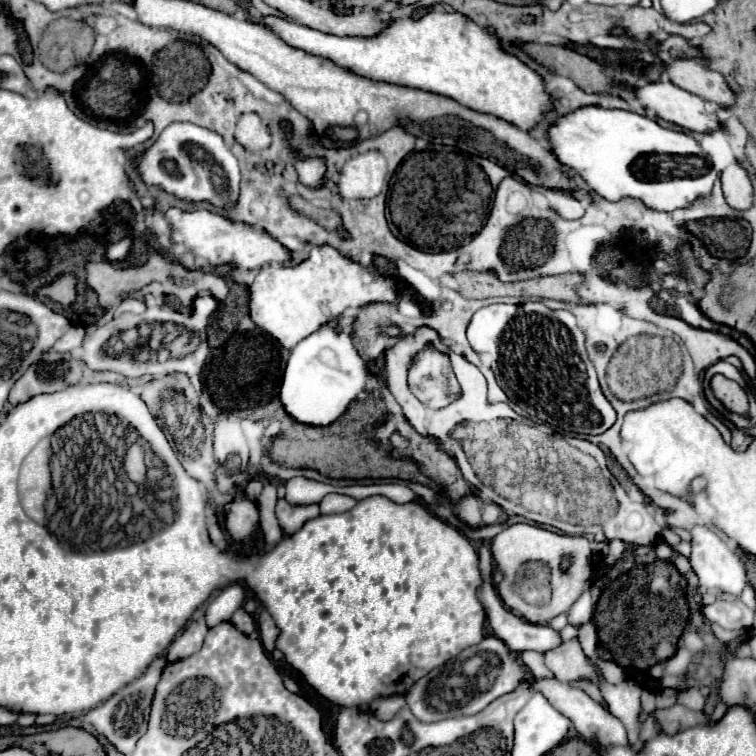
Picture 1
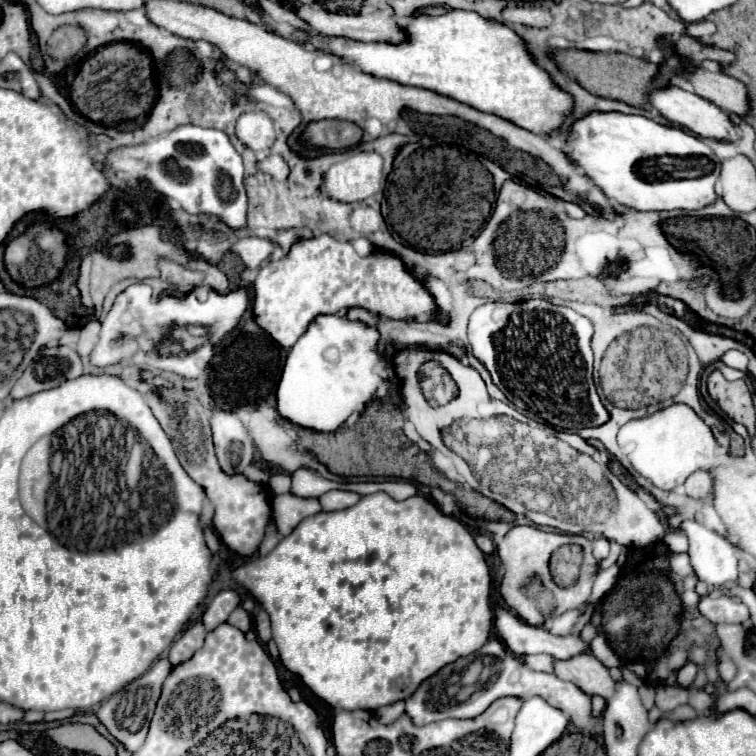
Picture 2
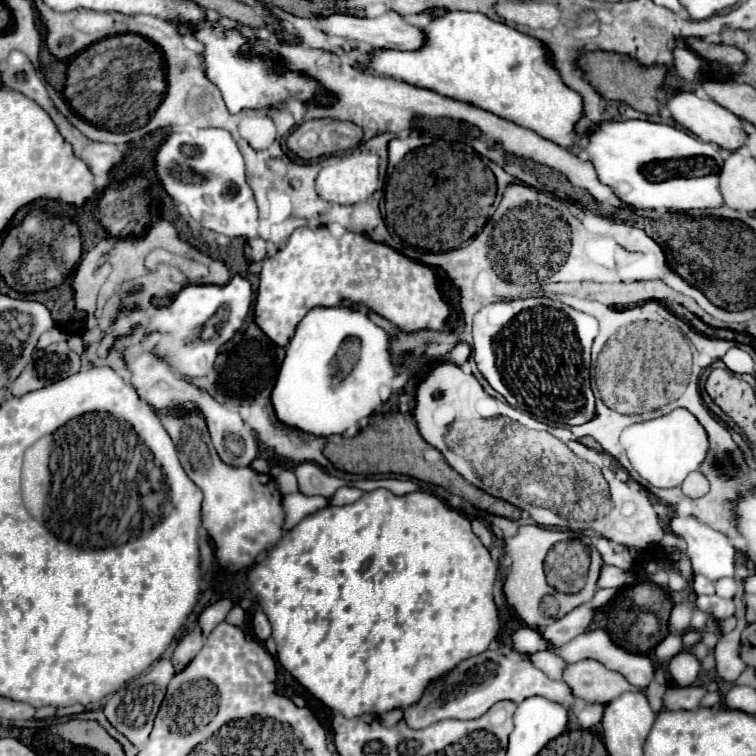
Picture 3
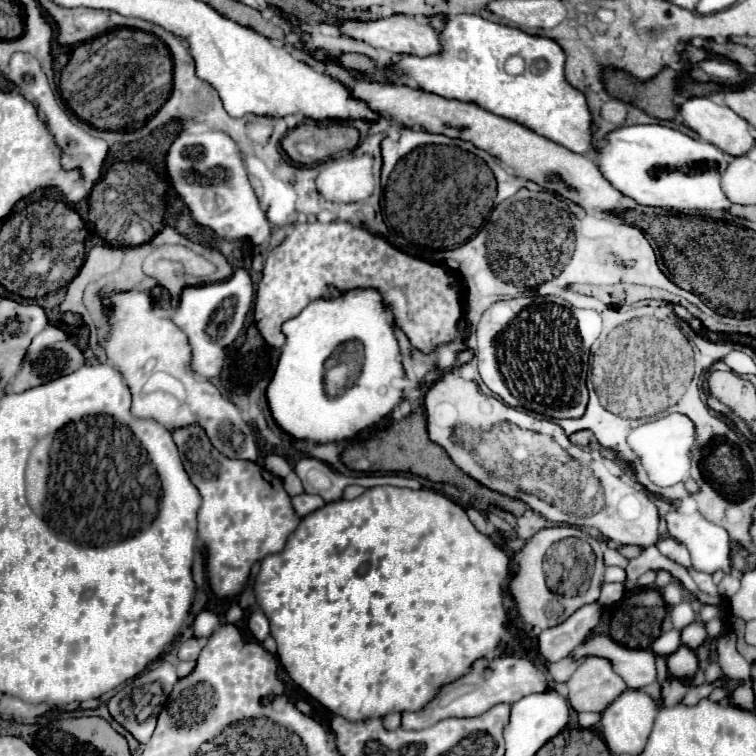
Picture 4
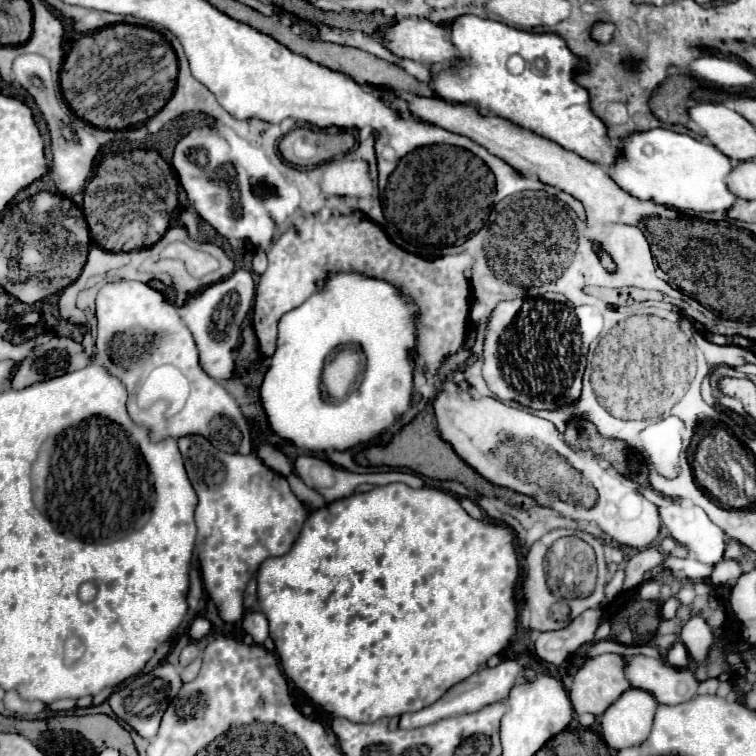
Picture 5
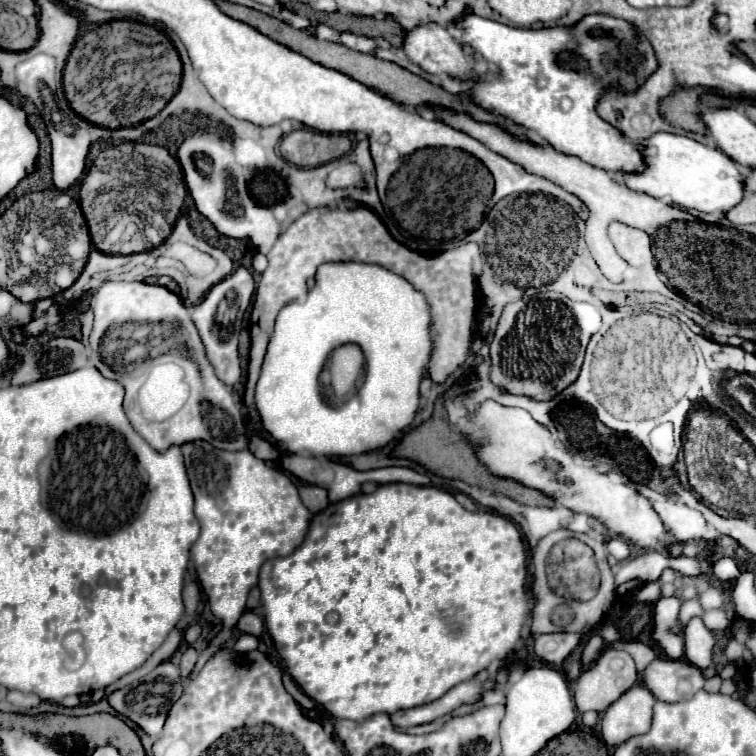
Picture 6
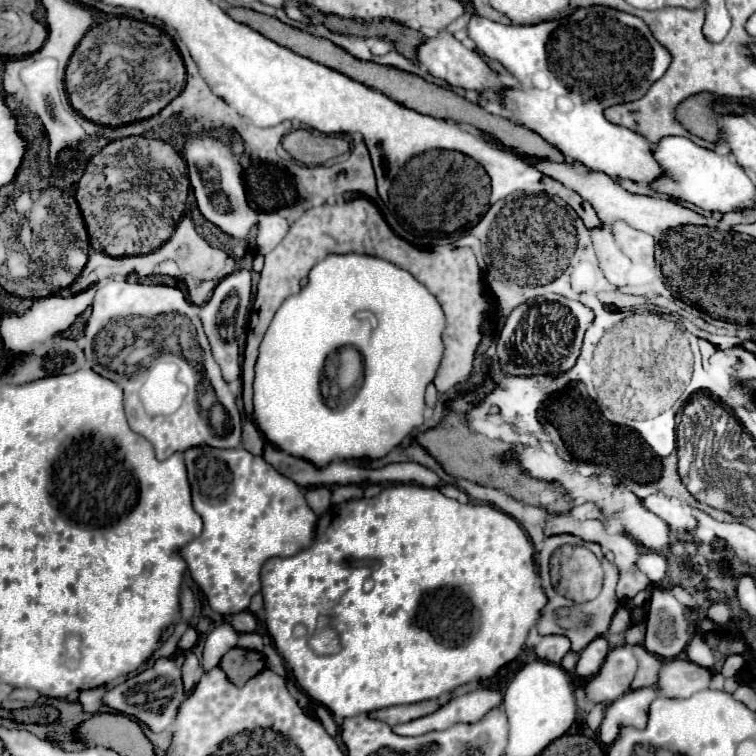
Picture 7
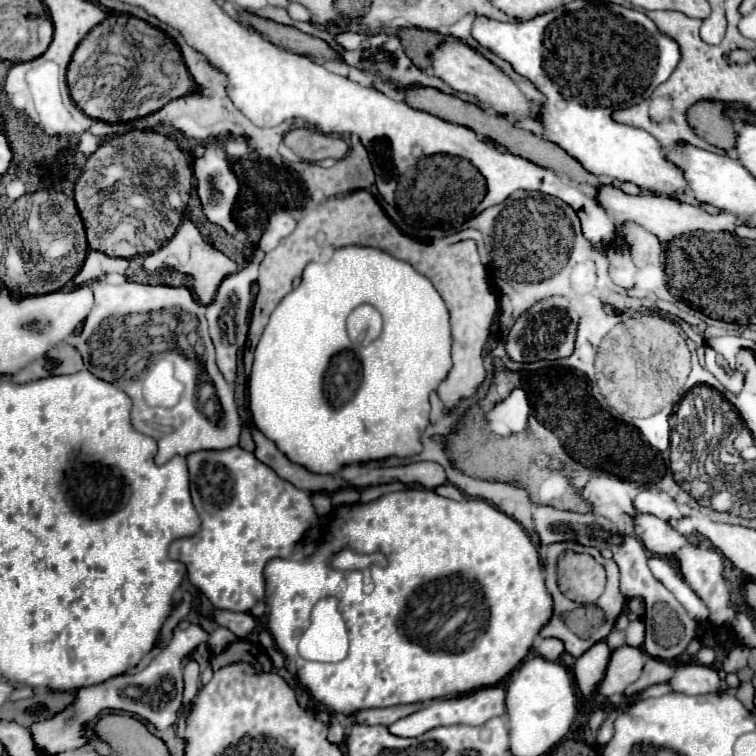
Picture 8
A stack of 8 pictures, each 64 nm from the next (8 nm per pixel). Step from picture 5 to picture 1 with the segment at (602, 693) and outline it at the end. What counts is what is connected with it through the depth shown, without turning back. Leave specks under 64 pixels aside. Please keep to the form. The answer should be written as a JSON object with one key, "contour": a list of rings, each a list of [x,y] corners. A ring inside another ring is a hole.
{"contour":[[[578,638],[566,640],[564,644],[560,644],[560,648],[552,648],[552,652],[542,652],[542,656],[544,664],[554,672],[560,682],[588,678],[598,684],[598,678],[594,676],[594,670],[588,664],[588,658],[580,648]]]}

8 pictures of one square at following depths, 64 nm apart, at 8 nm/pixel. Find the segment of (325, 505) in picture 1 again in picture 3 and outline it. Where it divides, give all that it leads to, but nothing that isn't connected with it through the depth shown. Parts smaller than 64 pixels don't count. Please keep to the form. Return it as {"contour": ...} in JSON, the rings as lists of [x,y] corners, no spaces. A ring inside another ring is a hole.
{"contour":[[[345,486],[338,489],[333,496],[328,498],[328,504],[330,504],[330,506],[344,506],[344,504],[352,504],[352,502],[356,502],[363,493],[363,491],[356,487]]]}

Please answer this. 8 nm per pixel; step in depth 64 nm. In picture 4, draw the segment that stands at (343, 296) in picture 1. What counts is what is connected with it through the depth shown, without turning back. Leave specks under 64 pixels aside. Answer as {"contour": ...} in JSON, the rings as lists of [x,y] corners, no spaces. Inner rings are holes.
{"contour":[[[308,222],[298,224],[282,240],[282,244],[266,256],[262,278],[256,292],[254,320],[264,340],[270,346],[280,348],[284,344],[284,334],[282,334],[284,320],[298,316],[312,300],[330,298],[332,288],[336,292],[346,292],[348,288],[376,288],[378,292],[384,292],[384,304],[392,308],[394,324],[408,336],[410,344],[422,352],[432,352],[436,346],[456,338],[456,324],[462,316],[460,286],[454,276],[456,268],[458,268],[456,262],[446,262],[444,266],[440,266],[412,258],[390,246],[384,238],[372,236],[366,228],[348,222],[332,222],[332,244],[328,244],[328,236],[324,236],[324,228],[320,228],[320,224],[308,224]]]}

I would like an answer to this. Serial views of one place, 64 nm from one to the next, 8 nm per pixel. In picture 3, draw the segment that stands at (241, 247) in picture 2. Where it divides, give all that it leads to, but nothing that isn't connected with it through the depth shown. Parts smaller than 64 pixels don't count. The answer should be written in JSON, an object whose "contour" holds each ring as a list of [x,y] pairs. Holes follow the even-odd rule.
{"contour":[[[254,238],[254,240],[248,240],[246,246],[244,246],[244,256],[250,260],[250,262],[262,262],[266,258],[266,242],[262,238]]]}

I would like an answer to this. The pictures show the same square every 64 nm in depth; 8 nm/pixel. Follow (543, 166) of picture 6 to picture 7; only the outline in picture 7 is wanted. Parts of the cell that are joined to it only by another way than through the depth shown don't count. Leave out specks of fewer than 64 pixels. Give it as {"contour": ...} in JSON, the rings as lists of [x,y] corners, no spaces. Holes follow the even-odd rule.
{"contour":[[[520,154],[520,160],[524,160],[526,164],[532,164],[532,168],[544,172],[546,176],[552,176],[554,180],[562,182],[566,188],[572,188],[574,192],[578,192],[584,200],[588,200],[592,204],[592,208],[596,210],[596,214],[600,216],[600,222],[604,226],[614,224],[614,220],[624,220],[626,224],[630,224],[632,228],[638,228],[642,232],[652,234],[656,240],[662,238],[666,228],[674,228],[674,226],[682,226],[682,224],[704,224],[704,226],[712,226],[712,228],[720,228],[718,220],[708,220],[700,214],[696,214],[690,208],[684,208],[672,200],[662,200],[662,198],[654,198],[654,196],[640,196],[640,194],[632,194],[628,190],[624,190],[616,180],[612,180],[608,174],[604,172],[596,172],[586,168],[580,162],[572,162],[572,160],[564,160],[564,162],[552,162],[548,158],[536,158],[536,156],[528,156],[528,154]]]}

